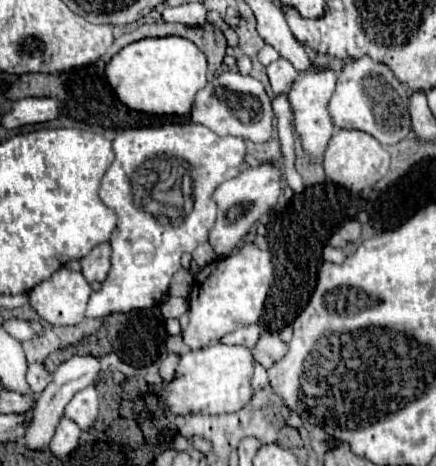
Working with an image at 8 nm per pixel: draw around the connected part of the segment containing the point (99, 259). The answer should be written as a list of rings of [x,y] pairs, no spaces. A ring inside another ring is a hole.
[[[108,244],[96,246],[88,256],[80,260],[80,264],[82,264],[82,274],[90,284],[104,282],[110,272],[110,246]]]

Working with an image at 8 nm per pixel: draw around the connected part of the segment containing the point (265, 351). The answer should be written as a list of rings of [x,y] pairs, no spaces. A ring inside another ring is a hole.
[[[260,334],[256,346],[252,348],[252,358],[254,362],[262,364],[264,368],[272,366],[278,358],[282,358],[286,354],[286,344],[278,338],[278,336],[272,336],[272,334]]]

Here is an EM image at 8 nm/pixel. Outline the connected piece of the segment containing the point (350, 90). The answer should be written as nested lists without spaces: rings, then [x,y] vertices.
[[[364,56],[358,60],[350,60],[342,72],[338,74],[336,92],[328,104],[334,126],[338,128],[356,128],[372,134],[380,144],[398,144],[412,132],[412,122],[408,114],[408,92],[402,86],[400,98],[400,82],[394,78],[392,70],[372,58]]]

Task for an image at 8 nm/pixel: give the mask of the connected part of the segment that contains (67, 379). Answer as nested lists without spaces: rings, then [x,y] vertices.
[[[72,356],[70,360],[62,362],[56,370],[54,370],[54,380],[46,386],[46,390],[38,396],[36,400],[36,406],[34,406],[34,412],[32,412],[32,422],[28,426],[28,432],[24,436],[26,440],[26,446],[28,448],[34,448],[34,450],[42,450],[54,436],[54,430],[60,422],[60,418],[64,416],[64,406],[70,402],[70,398],[82,390],[82,388],[88,388],[96,374],[100,372],[100,358],[96,356]]]

